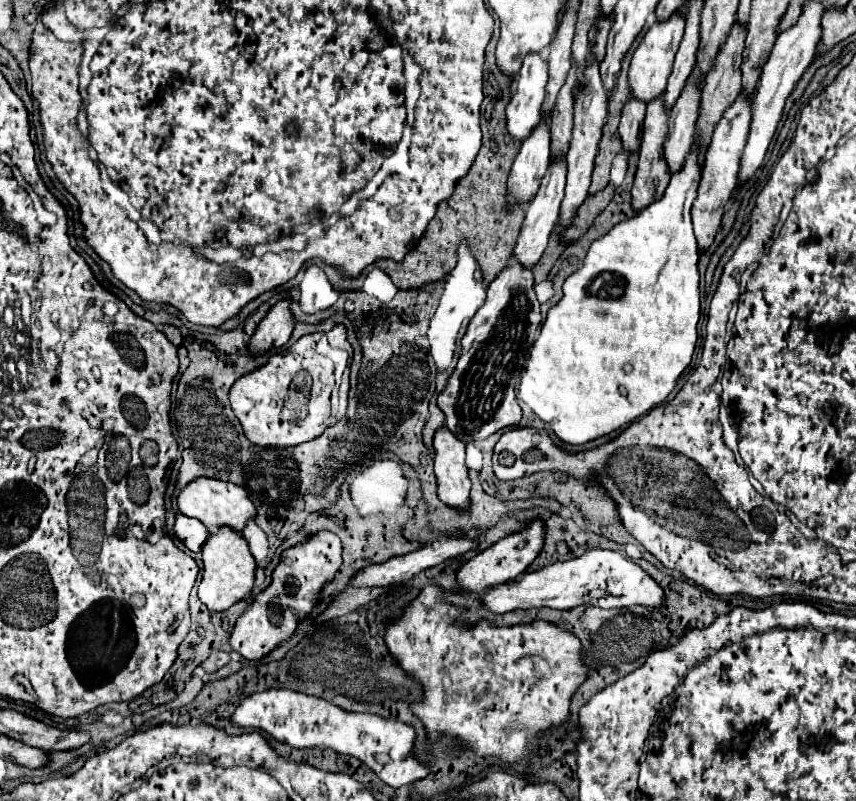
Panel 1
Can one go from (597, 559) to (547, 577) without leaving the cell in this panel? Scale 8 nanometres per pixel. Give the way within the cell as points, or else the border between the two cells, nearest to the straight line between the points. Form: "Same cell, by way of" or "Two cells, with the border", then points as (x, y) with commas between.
Same cell, by way of (572, 566)

